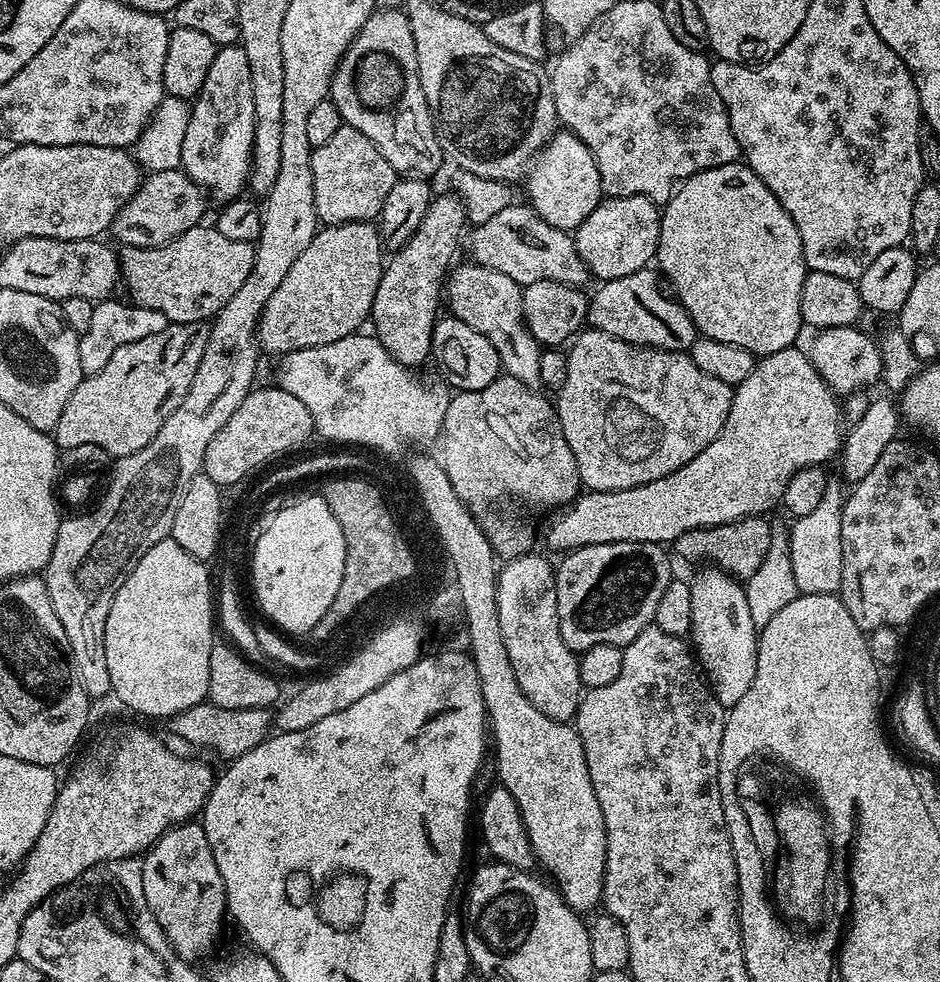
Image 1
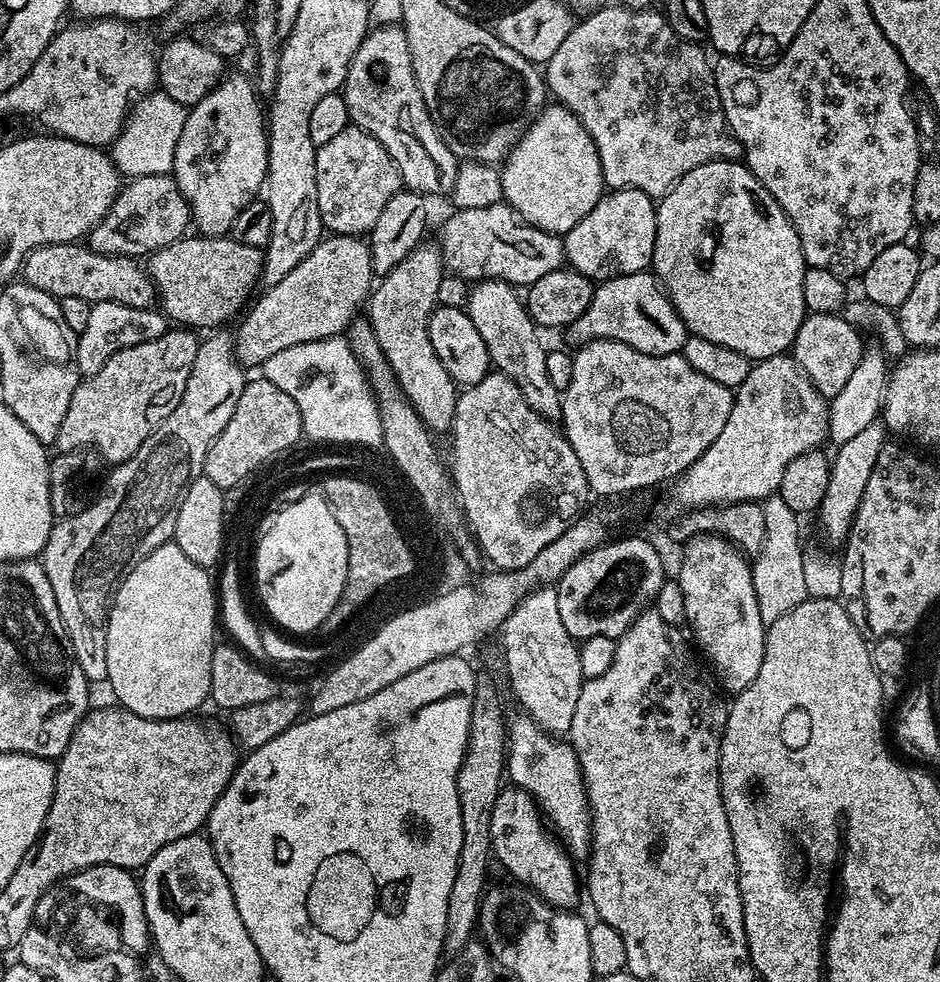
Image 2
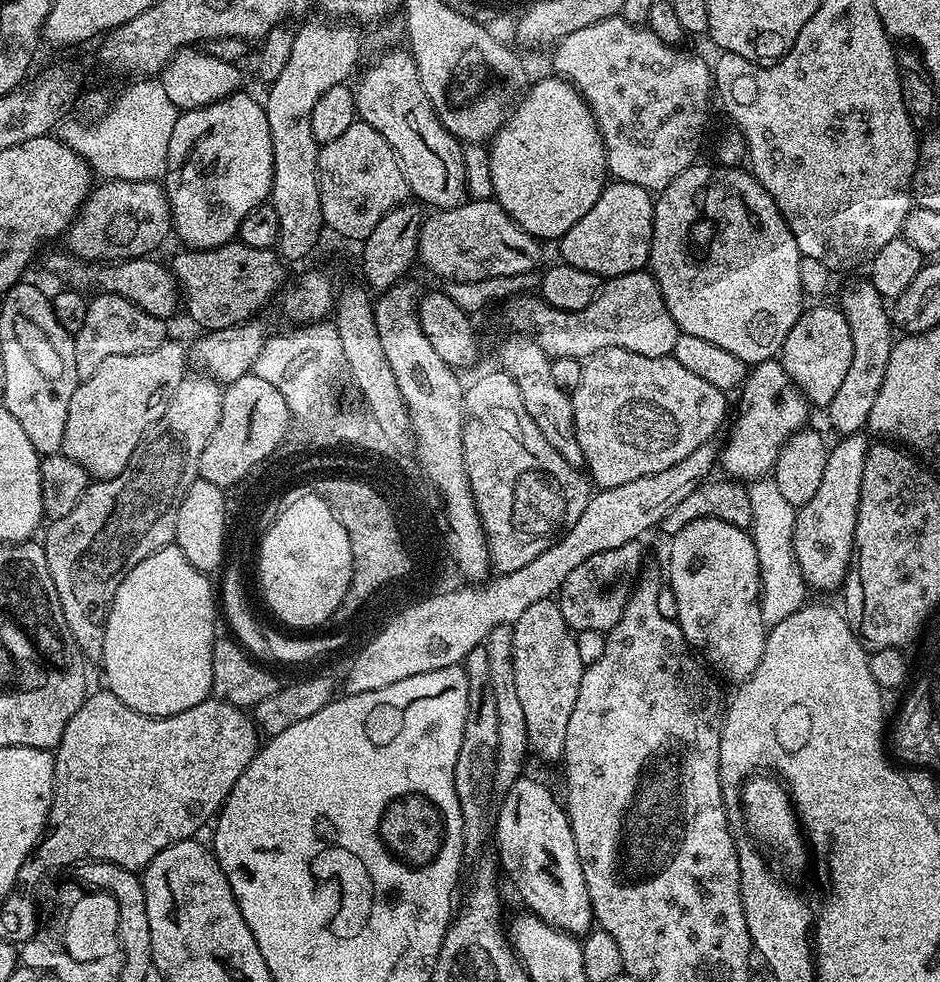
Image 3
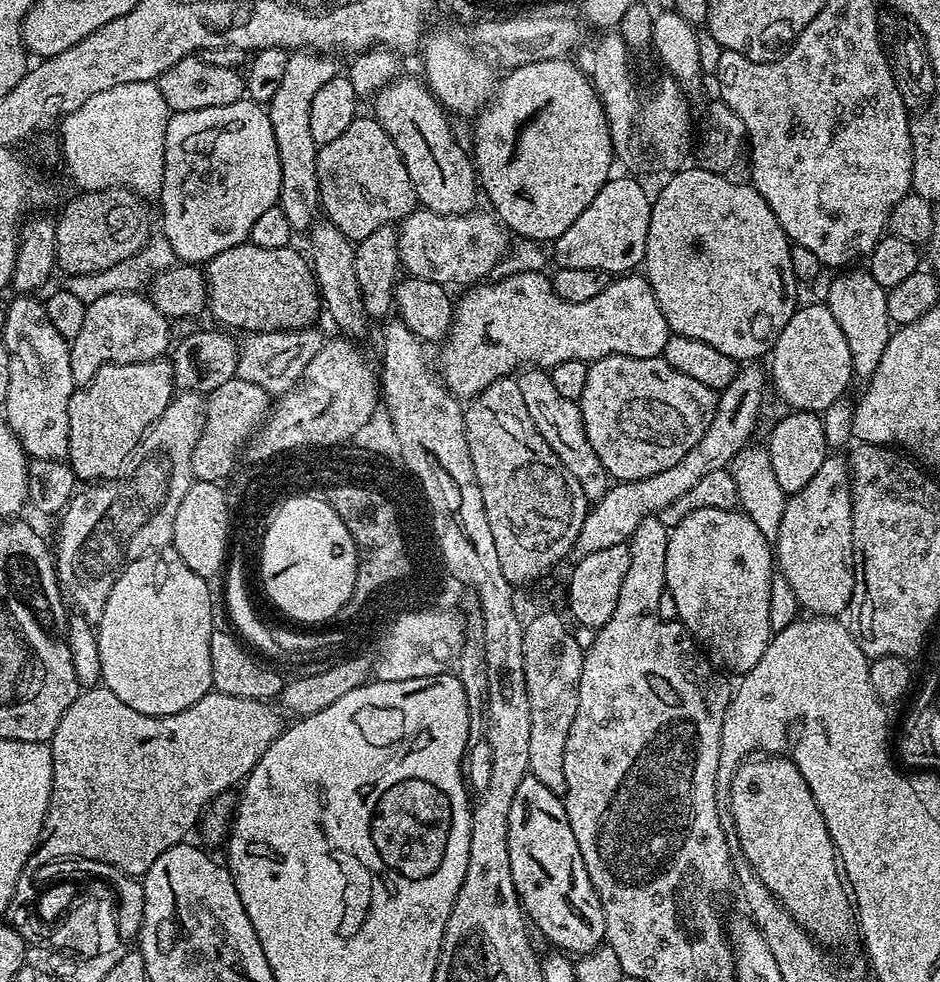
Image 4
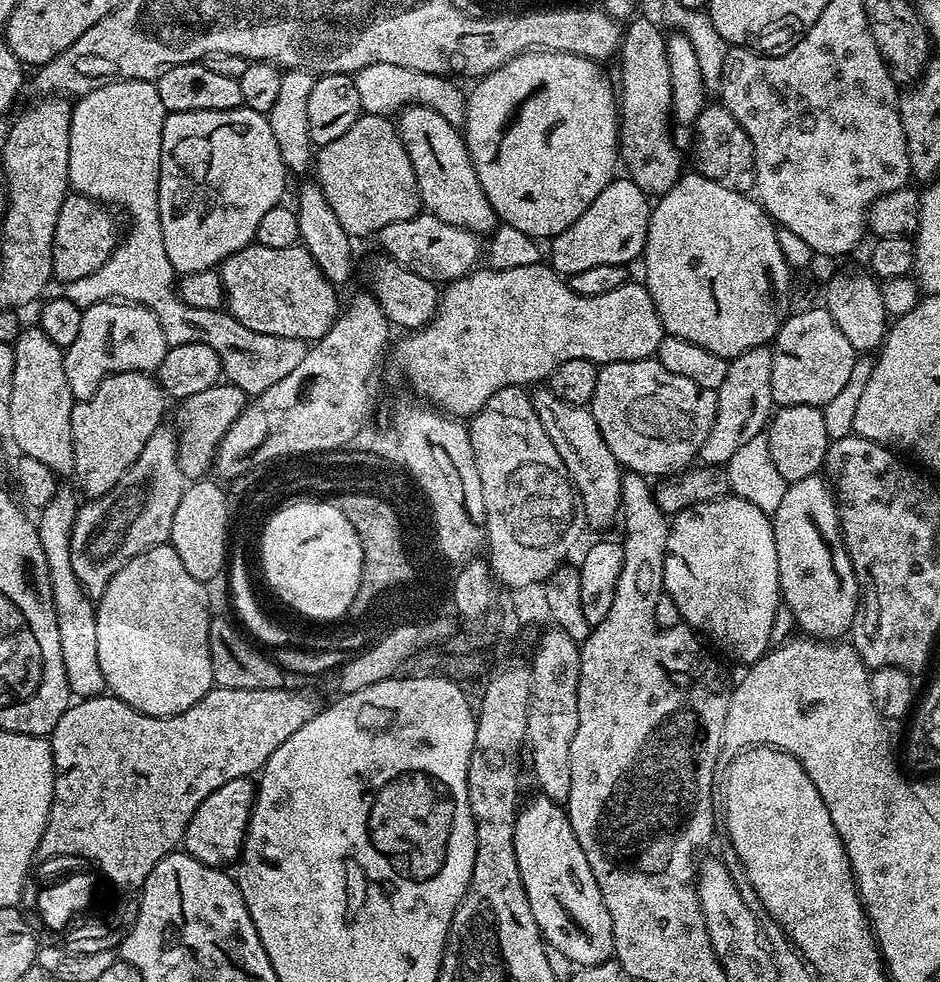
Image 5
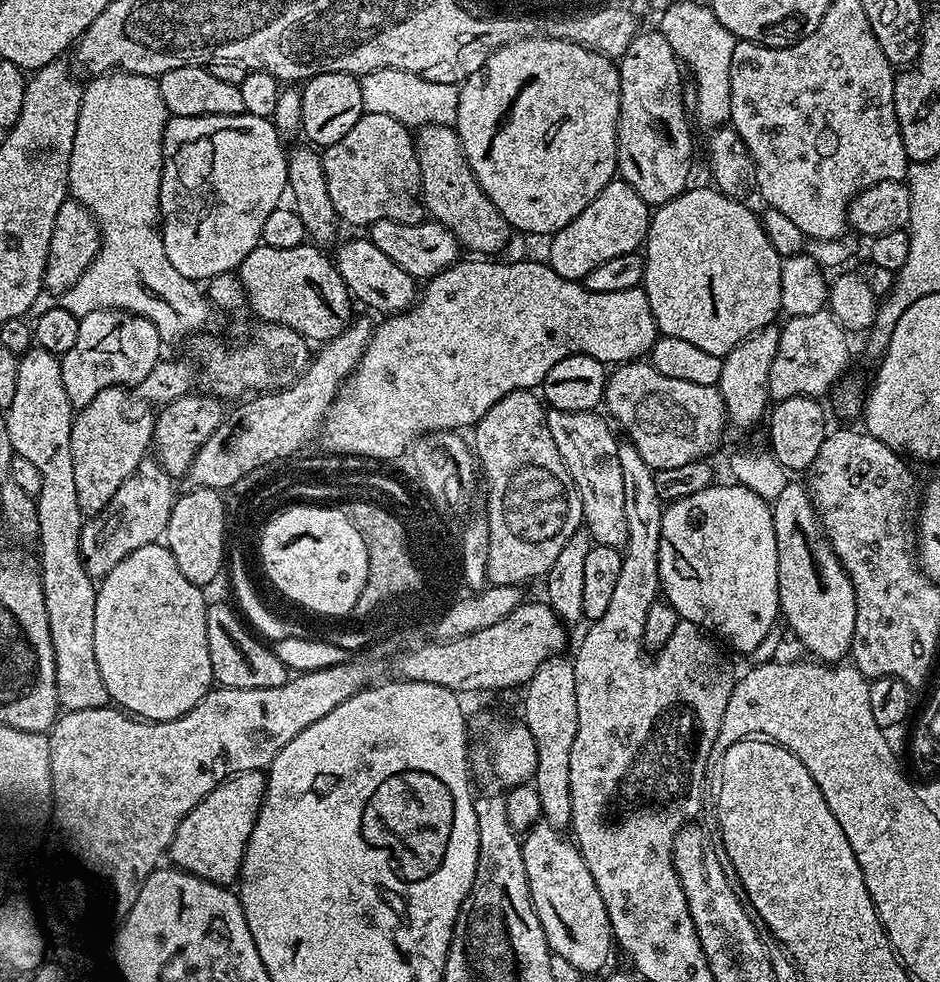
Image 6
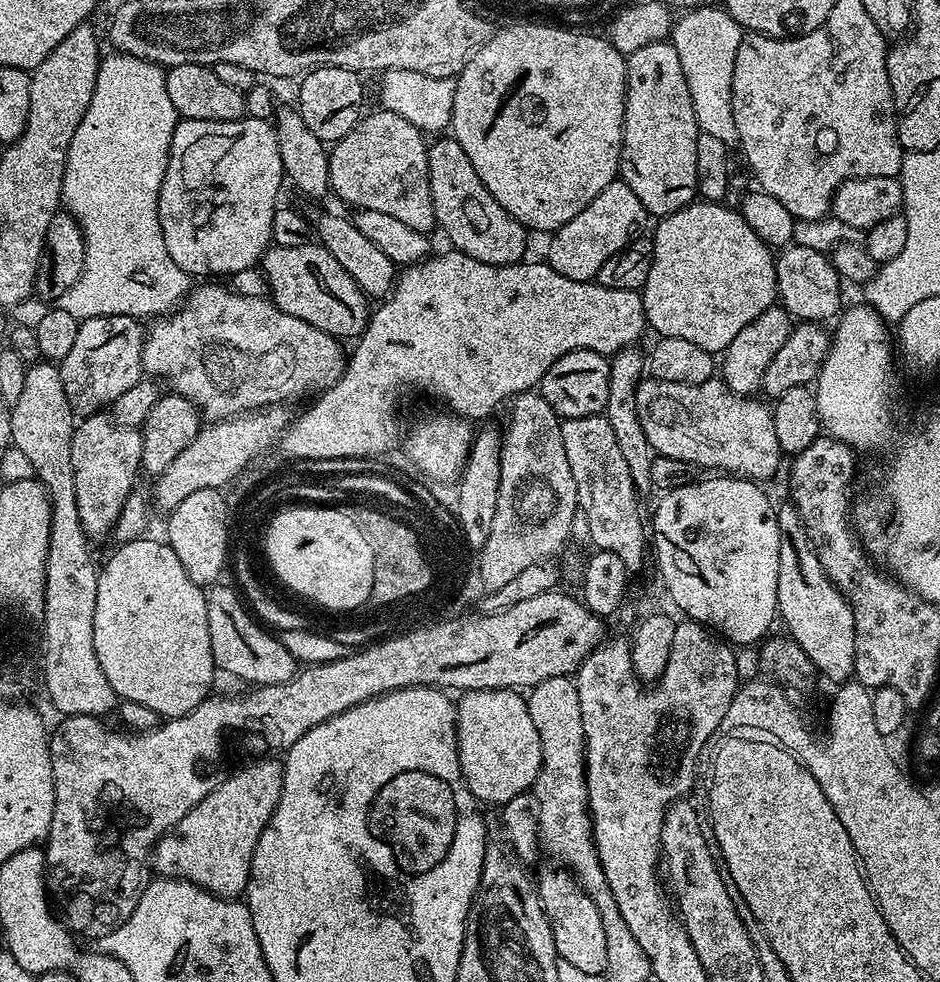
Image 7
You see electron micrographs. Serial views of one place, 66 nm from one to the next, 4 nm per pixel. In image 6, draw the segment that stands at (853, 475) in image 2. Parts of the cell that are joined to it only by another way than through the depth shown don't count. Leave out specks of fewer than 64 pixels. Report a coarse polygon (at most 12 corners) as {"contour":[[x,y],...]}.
{"contour":[[803,483],[772,504],[783,623],[851,653],[854,586]]}

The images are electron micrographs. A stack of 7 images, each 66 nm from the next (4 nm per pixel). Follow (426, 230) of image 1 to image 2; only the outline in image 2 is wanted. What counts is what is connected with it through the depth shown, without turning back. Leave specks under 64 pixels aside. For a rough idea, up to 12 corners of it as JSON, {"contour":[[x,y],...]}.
{"contour":[[421,243],[366,301],[400,390],[447,433],[458,385],[428,320],[446,269]]}

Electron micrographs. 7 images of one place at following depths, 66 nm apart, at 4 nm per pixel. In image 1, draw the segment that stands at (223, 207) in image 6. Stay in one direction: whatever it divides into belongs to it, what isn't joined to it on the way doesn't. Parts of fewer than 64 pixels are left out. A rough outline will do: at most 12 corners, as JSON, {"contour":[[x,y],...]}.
{"contour":[[217,51],[194,97],[180,168],[211,199],[245,191],[250,61]]}

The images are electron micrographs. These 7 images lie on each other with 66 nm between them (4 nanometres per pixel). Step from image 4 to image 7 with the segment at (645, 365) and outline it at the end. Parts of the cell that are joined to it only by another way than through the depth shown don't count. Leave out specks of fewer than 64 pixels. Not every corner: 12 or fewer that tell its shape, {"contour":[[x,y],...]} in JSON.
{"contour":[[645,378],[653,453],[765,482],[772,408],[713,378]]}

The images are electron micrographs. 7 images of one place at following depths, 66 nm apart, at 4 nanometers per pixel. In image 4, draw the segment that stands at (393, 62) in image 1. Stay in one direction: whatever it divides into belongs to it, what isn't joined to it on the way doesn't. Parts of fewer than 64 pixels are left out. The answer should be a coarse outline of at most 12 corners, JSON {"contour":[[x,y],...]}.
{"contour":[[389,81],[374,119],[417,201],[477,207],[478,175],[427,83]]}

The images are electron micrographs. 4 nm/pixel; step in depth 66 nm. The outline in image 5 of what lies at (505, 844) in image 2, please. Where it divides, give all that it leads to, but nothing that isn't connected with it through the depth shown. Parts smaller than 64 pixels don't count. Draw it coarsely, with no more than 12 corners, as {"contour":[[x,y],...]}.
{"contour":[[517,811],[514,858],[545,944],[613,959],[606,910],[567,811]]}

